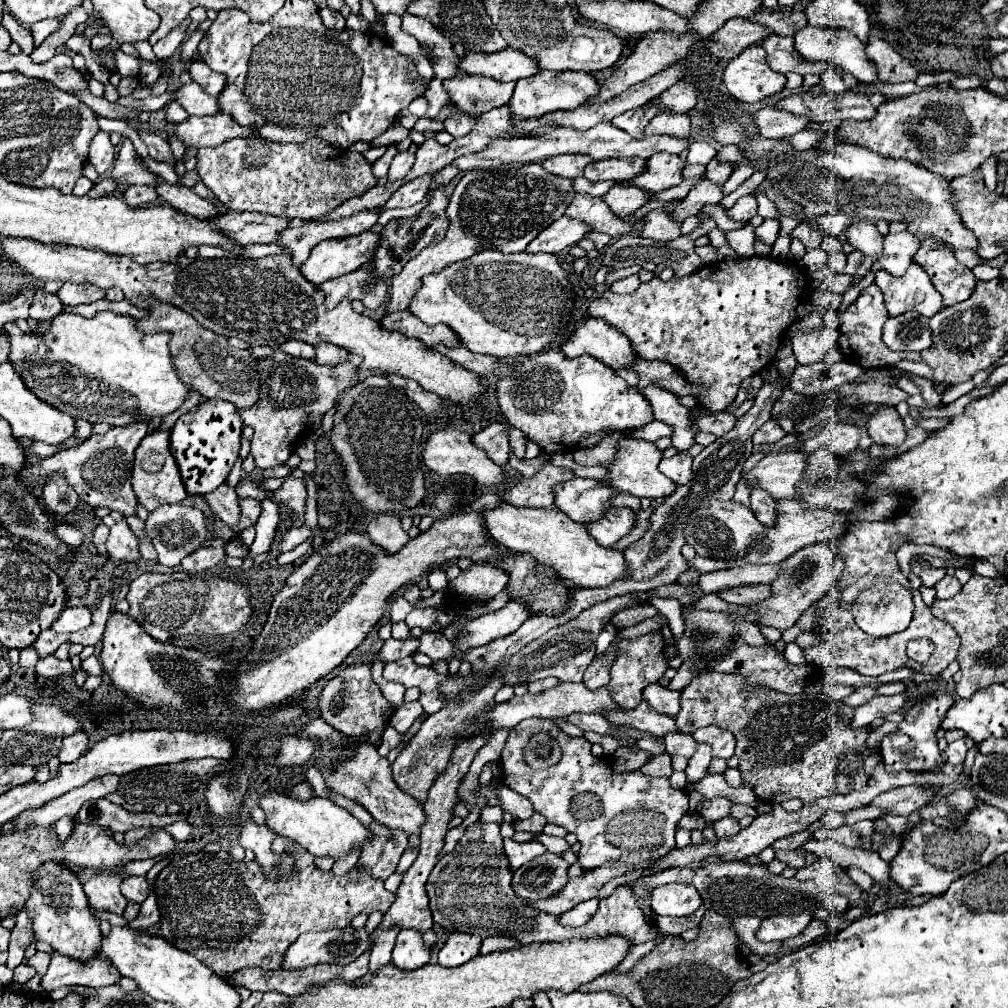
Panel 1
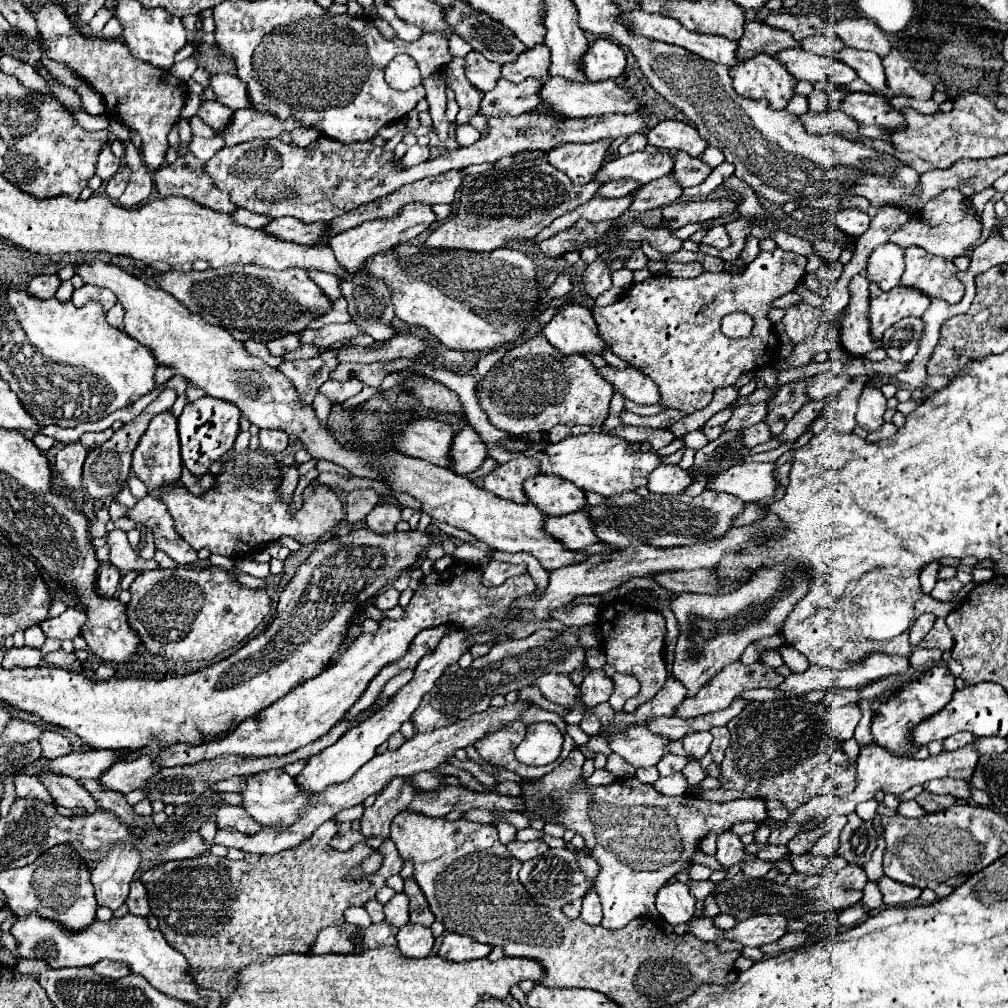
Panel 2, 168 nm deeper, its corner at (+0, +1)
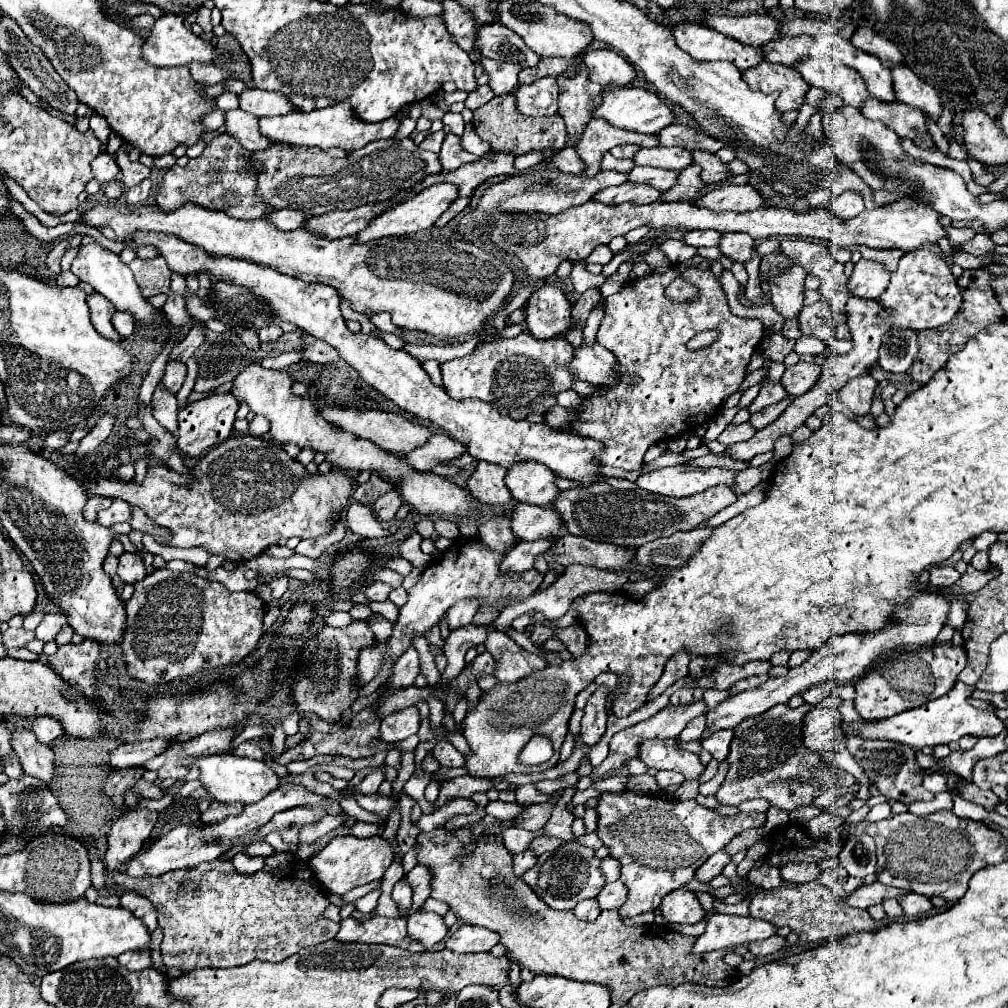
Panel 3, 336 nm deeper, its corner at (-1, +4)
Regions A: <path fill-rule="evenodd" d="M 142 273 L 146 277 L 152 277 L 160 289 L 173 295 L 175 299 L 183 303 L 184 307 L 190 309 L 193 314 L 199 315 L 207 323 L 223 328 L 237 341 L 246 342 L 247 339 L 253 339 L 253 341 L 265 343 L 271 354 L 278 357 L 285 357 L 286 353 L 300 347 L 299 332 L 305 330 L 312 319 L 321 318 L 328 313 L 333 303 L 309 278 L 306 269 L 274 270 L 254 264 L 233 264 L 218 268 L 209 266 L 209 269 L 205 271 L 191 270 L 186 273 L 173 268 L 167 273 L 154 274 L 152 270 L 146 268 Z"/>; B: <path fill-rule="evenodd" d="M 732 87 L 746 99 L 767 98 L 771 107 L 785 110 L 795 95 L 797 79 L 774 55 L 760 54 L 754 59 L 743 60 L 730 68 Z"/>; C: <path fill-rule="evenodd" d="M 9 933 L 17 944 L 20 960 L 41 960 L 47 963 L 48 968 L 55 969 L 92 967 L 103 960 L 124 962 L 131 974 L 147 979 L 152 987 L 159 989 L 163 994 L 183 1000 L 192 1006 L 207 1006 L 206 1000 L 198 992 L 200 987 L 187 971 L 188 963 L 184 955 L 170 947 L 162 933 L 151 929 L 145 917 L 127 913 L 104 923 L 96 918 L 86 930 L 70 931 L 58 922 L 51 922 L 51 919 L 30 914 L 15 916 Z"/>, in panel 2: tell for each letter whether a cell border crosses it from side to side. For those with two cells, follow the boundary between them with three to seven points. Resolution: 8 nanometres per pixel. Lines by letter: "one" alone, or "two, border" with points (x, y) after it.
A: two, border (297, 334), (294, 332), (283, 334), (272, 338), (266, 344)
B: one
C: one

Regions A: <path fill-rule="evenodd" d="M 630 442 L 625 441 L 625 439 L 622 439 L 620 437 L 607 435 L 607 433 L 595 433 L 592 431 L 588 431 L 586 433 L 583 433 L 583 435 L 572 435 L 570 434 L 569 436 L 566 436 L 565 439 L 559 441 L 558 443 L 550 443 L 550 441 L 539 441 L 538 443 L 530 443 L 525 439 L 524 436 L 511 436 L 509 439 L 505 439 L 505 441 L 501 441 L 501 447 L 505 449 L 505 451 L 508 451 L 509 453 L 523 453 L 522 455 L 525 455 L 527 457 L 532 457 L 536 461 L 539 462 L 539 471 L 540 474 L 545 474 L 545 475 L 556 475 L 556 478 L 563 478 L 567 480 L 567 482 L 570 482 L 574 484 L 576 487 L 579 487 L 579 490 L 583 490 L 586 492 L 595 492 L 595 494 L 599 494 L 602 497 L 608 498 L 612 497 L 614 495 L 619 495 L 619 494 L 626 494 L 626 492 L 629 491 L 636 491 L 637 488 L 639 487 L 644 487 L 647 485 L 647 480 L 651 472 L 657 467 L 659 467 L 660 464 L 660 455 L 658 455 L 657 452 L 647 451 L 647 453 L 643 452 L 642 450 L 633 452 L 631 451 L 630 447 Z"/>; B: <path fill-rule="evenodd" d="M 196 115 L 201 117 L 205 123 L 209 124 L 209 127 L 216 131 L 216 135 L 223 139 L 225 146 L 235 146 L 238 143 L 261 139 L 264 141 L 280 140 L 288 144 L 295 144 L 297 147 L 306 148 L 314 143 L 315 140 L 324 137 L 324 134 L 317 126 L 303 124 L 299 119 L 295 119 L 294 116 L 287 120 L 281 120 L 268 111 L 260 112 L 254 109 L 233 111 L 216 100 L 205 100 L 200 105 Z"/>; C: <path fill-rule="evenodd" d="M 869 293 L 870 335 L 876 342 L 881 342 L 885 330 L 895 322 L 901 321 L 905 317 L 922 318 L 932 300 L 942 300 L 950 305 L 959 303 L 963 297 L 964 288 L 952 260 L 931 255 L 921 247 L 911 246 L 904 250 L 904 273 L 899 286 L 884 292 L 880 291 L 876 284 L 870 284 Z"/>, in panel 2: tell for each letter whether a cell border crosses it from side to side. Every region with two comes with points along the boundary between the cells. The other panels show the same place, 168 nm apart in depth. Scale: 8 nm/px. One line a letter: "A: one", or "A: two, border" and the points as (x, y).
A: one
B: two, border (235, 111), (231, 115), (230, 122), (223, 130), (216, 132)
C: two, border (899, 286), (915, 288), (931, 300)

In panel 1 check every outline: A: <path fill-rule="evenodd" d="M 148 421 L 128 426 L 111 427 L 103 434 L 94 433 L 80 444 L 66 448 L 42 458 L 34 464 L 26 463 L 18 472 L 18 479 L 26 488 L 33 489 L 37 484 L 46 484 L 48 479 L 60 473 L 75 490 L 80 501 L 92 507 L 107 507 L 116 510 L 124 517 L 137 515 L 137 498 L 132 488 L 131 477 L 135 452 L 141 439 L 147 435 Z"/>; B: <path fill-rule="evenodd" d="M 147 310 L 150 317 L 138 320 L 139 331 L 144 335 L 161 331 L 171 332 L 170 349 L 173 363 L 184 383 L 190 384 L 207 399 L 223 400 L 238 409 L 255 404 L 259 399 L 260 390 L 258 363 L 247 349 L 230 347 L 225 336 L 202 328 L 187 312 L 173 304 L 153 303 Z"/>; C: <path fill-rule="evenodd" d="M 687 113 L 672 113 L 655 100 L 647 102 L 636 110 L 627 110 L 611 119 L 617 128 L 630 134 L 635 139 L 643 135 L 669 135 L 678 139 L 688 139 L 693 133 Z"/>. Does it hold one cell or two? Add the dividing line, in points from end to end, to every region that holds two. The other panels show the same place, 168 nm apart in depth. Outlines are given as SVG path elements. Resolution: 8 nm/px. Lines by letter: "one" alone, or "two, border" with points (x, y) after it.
A: one
B: one
C: two, border (670, 111), (658, 113), (644, 127), (644, 134)

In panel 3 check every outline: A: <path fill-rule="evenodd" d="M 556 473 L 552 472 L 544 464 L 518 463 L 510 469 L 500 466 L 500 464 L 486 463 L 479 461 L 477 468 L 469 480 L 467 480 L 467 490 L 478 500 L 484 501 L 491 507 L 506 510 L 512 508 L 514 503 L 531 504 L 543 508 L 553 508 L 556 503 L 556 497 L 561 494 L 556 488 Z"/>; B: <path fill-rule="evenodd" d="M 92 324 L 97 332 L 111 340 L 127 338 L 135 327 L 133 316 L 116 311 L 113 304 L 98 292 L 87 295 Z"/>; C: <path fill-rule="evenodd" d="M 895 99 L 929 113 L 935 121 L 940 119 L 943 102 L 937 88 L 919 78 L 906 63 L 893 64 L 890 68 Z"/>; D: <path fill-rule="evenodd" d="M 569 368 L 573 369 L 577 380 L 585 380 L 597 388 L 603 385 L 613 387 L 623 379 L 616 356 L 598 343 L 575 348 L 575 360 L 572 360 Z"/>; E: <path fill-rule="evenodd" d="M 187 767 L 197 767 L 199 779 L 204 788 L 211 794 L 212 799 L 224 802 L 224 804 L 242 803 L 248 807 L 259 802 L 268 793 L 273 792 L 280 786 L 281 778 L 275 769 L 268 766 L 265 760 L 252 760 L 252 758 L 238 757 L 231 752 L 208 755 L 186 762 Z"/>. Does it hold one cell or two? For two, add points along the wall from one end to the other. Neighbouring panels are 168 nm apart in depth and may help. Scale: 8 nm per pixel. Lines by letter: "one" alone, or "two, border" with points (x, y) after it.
A: two, border (508, 469), (504, 481), (514, 502)
B: two, border (117, 311), (110, 318), (110, 323), (122, 337)
C: one
D: one
E: one

